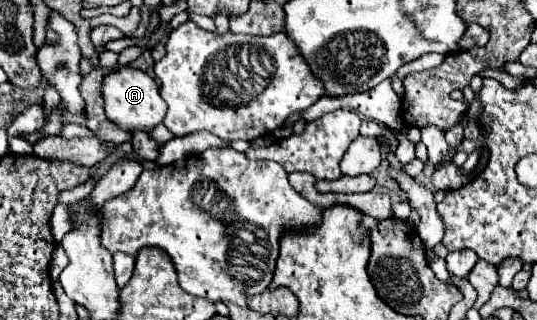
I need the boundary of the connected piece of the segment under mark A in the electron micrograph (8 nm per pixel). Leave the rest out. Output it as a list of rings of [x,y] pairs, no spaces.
[[[121,67],[117,73],[111,73],[103,79],[103,101],[107,119],[131,133],[133,131],[151,133],[163,121],[167,111],[167,105],[159,95],[157,83],[147,73],[133,67]]]

